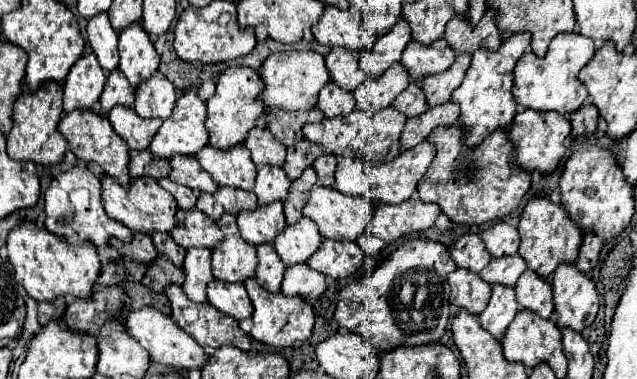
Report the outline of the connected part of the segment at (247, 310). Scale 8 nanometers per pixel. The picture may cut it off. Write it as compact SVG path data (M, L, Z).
M212 280L206 288L208 302L214 304L224 314L242 320L252 314L252 302L244 284L226 284L222 280Z

